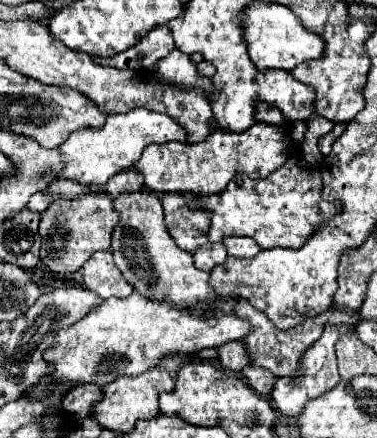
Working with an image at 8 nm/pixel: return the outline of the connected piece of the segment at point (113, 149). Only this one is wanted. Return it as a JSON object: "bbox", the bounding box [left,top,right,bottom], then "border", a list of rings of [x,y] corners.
{"bbox":[56,109,186,185],"border":[[[134,109],[122,115],[108,115],[104,127],[78,129],[70,133],[70,137],[62,145],[58,145],[64,169],[56,173],[56,179],[66,177],[80,185],[104,185],[112,175],[120,173],[134,161],[138,161],[146,145],[168,143],[168,141],[186,141],[186,131],[168,115],[146,109]]]}

